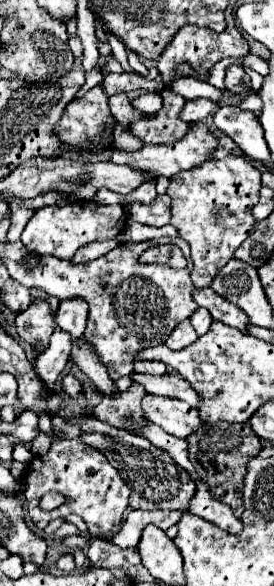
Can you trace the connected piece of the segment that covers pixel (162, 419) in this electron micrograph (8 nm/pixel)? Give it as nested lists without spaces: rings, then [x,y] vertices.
[[[146,393],[142,399],[142,411],[148,421],[160,425],[166,433],[170,433],[174,437],[184,439],[200,427],[198,409],[194,409],[178,399],[168,399],[168,397],[158,397],[158,395]]]

